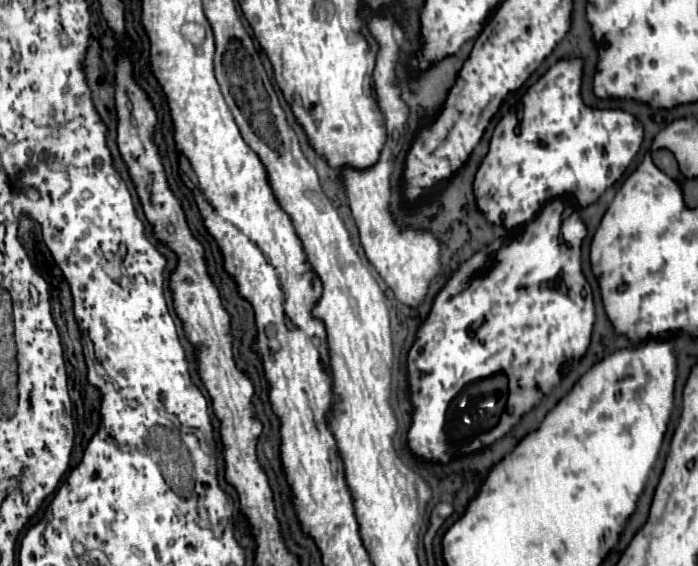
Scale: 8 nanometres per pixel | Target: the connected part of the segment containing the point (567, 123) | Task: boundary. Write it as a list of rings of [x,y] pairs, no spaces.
[[[561,59],[527,89],[523,95],[523,109],[519,113],[509,113],[497,123],[489,151],[473,183],[477,207],[491,223],[505,225],[507,229],[517,227],[531,221],[543,203],[547,203],[547,199],[567,193],[577,197],[581,207],[587,207],[623,175],[637,155],[643,141],[643,123],[623,109],[593,109],[585,105],[581,97],[581,83],[583,59]]]

